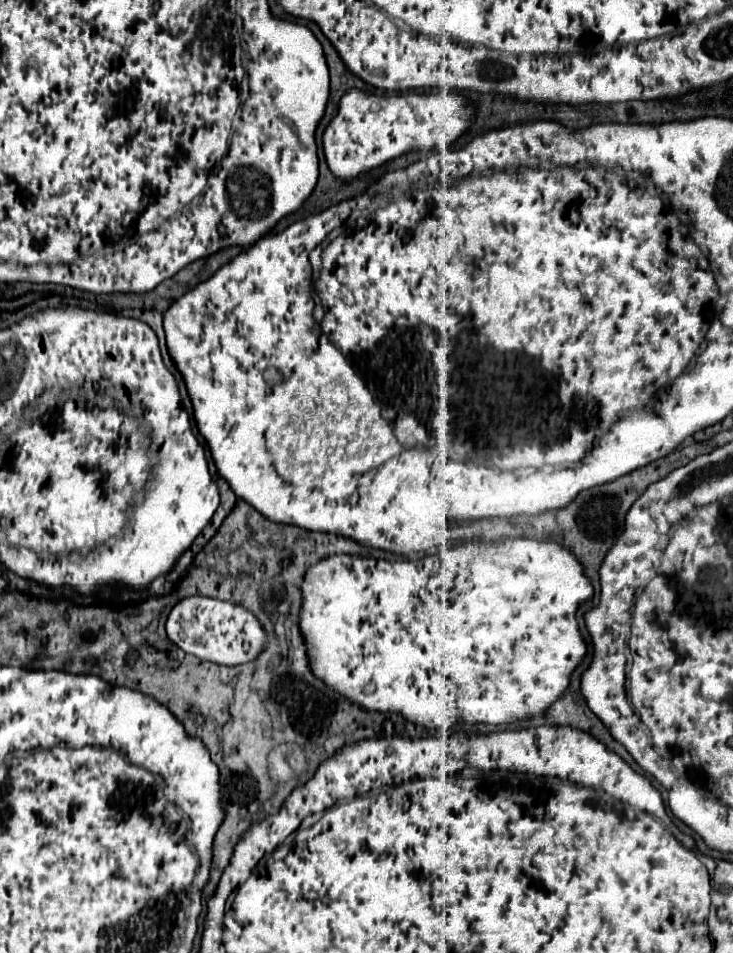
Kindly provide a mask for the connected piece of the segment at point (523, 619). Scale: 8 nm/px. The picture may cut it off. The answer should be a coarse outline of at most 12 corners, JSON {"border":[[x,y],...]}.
{"border":[[567,548],[305,574],[313,672],[452,732],[541,714],[587,646]]}

